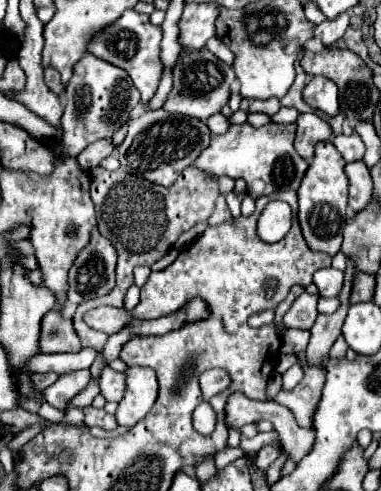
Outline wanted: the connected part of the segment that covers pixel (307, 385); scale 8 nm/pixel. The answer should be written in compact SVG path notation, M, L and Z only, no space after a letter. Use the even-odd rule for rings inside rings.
M299 356L299 364L303 368L304 377L297 388L287 392L280 390L274 398L277 404L283 404L291 408L297 422L303 428L309 428L313 424L313 414L321 398L321 390L325 384L325 368L323 366L308 366L307 361Z

